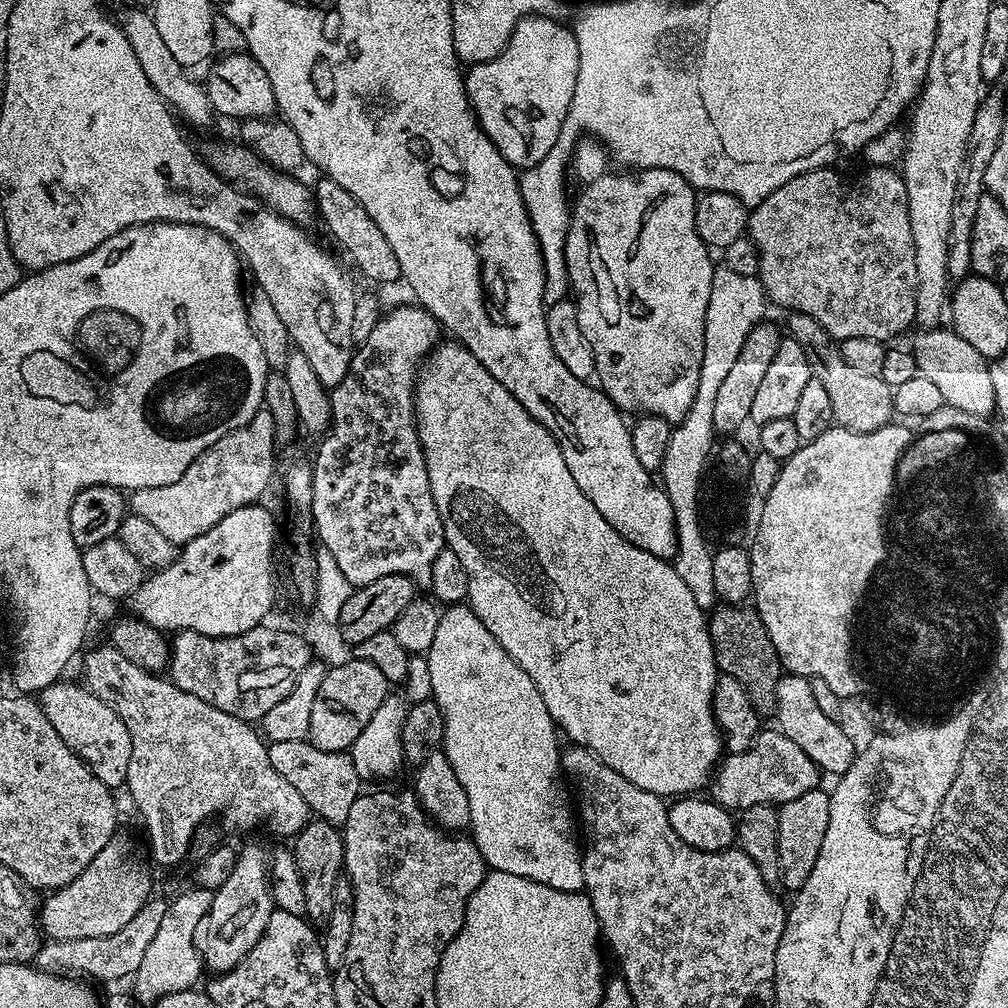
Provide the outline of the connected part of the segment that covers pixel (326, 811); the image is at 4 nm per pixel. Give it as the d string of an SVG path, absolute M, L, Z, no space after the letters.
M295 740L294 742L271 742L268 744L270 766L302 794L309 813L313 817L325 820L327 824L342 826L346 822L346 814L350 814L350 806L362 794L362 779L355 770L354 762L348 752L331 752L318 750L311 740Z

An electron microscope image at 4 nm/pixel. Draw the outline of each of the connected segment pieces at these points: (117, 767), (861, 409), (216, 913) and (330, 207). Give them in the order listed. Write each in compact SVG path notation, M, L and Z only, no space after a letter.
M57 682L48 688L43 688L38 693L40 709L46 714L46 718L50 718L50 726L54 726L54 730L58 730L58 738L62 738L62 742L66 742L66 746L70 746L70 750L74 750L74 754L78 754L78 758L82 758L84 765L105 786L113 790L119 789L119 784L121 787L128 779L128 767L130 766L130 730L126 730L126 722L122 722L122 718L118 718L115 710L106 702L102 702L102 698L98 698L88 691L83 683L64 683Z
M793 312L787 318L787 335L806 350L813 377L822 382L822 386L828 392L834 409L832 419L839 427L851 432L873 432L893 423L896 411L894 389L880 375L861 374L858 370L851 369L846 363L846 358L842 358L839 343L834 342L829 332L818 326L814 318L801 312Z
M260 844L241 847L236 853L230 878L213 891L210 910L206 910L206 914L198 918L198 926L194 926L192 946L195 955L200 955L201 962L212 974L234 970L234 966L238 966L238 962L258 946L258 938L262 938L273 911L269 849Z
M320 178L316 188L314 184L314 208L318 216L324 219L329 234L340 243L341 250L356 263L357 270L366 279L373 280L376 284L392 284L401 279L398 258L390 247L390 242L386 242L386 234L378 230L374 218L370 218L370 214L366 214L360 203L350 194L346 194L346 190L338 186L338 182Z

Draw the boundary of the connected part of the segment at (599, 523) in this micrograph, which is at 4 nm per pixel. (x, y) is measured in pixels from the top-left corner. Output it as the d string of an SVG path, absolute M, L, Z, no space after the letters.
M459 342L444 343L437 343L436 347L429 352L426 363L418 372L415 398L416 433L426 458L426 474L430 478L430 494L434 494L434 506L438 506L438 514L442 518L444 543L447 548L454 550L454 554L458 554L458 558L462 558L462 566L466 566L466 574L470 578L467 603L470 605L472 613L482 622L482 626L486 626L486 630L490 630L490 634L494 634L494 638L498 638L502 650L506 650L506 654L510 654L510 658L514 658L514 662L518 662L518 666L522 666L522 670L526 670L526 674L530 674L534 686L538 686L538 694L542 694L542 702L546 702L546 710L550 710L550 718L556 723L557 729L563 735L565 732L572 739L569 741L573 745L588 748L602 763L610 766L610 770L622 774L622 778L626 778L626 782L634 782L634 786L652 792L661 798L679 798L707 789L722 759L722 737L712 713L712 695L714 694L718 669L714 646L708 633L708 616L705 609L700 608L698 602L694 602L694 594L690 594L686 582L682 582L682 578L678 578L675 567L669 561L654 558L654 554L646 554L646 550L642 550L631 544L626 538L622 538L618 534L618 530L614 530L614 526L610 526L610 522L606 522L606 518L602 518L602 514L598 514L594 502L590 502L590 498L586 498L586 494L582 494L582 490L578 490L578 482L574 482L574 474L570 474L570 466L566 466L566 462L562 458L562 450L550 434L550 430L546 430L546 426L539 424L524 409L522 402L518 402L518 398L514 398L514 394L510 394L510 390L506 390L506 386L502 386L502 382L498 382L498 378L494 378L494 374L490 374L490 370L486 370L486 366L482 366L482 362L478 362L478 358L474 358L474 354L470 354L470 350L466 350L463 344Z

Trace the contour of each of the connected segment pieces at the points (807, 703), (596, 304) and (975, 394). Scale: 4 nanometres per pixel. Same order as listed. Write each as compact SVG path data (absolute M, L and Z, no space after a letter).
M781 675L776 691L776 711L774 720L777 720L779 731L790 738L790 742L802 746L806 755L818 765L821 773L836 772L843 774L854 762L858 751L858 744L848 737L843 723L826 718L814 699L814 690L810 690L810 679L807 676Z
M581 139L570 163L574 172L576 168L578 179L592 180L581 190L577 200L575 197L574 203L571 205L572 221L568 227L566 246L564 247L570 292L578 310L578 326L582 330L586 342L590 342L590 350L594 350L595 379L617 408L625 414L636 412L635 414L657 416L675 426L686 418L686 414L694 402L694 394L698 394L698 378L702 370L702 354L704 353L706 306L710 306L710 286L714 271L713 253L708 245L702 242L702 238L698 238L694 226L694 210L696 209L698 192L686 182L686 178L666 169L642 168L639 170L618 170L622 172L600 172L604 168L603 151L605 152L605 149L595 139Z
M950 328L921 329L917 331L910 351L915 354L917 373L929 379L941 391L944 402L955 409L972 413L978 418L993 415L996 409L994 384L990 377L990 366L970 342Z

